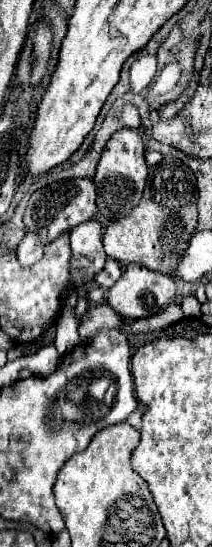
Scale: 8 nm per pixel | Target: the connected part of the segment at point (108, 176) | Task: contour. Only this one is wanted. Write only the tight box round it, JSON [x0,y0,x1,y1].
[93,128,149,220]

